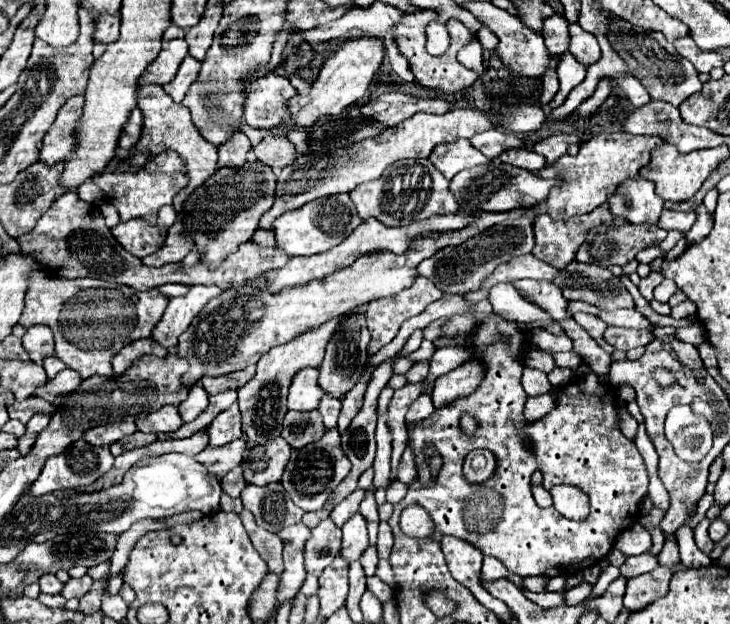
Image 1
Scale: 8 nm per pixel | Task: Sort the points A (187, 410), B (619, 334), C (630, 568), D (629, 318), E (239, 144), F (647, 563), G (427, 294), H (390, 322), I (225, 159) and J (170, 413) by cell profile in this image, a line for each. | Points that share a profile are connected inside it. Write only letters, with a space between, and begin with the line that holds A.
A
B
C F
D
E I
G H
J

